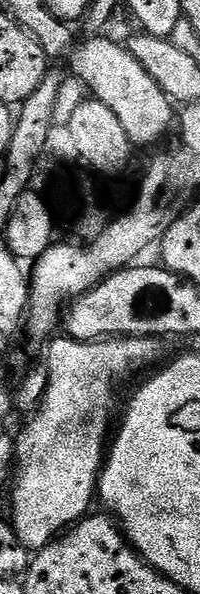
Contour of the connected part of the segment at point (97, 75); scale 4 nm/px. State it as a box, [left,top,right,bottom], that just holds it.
[69,36,175,148]

